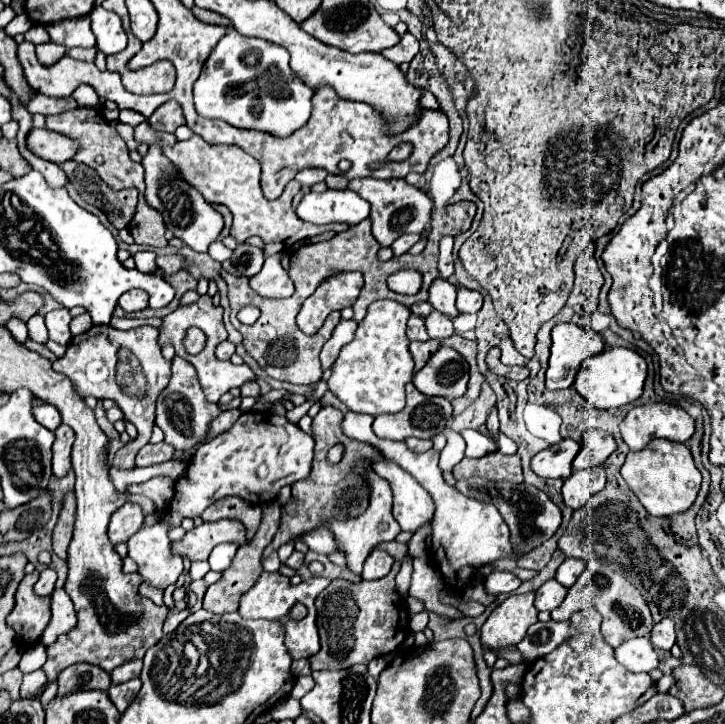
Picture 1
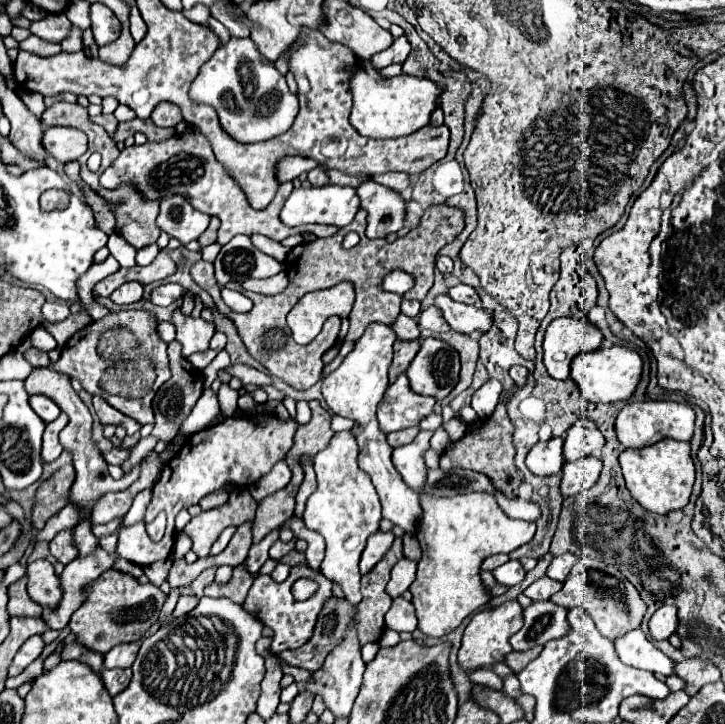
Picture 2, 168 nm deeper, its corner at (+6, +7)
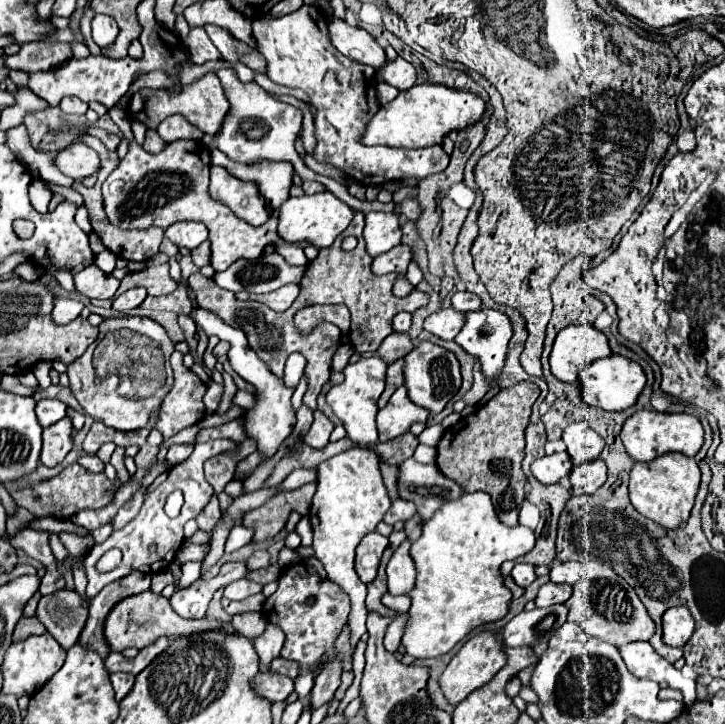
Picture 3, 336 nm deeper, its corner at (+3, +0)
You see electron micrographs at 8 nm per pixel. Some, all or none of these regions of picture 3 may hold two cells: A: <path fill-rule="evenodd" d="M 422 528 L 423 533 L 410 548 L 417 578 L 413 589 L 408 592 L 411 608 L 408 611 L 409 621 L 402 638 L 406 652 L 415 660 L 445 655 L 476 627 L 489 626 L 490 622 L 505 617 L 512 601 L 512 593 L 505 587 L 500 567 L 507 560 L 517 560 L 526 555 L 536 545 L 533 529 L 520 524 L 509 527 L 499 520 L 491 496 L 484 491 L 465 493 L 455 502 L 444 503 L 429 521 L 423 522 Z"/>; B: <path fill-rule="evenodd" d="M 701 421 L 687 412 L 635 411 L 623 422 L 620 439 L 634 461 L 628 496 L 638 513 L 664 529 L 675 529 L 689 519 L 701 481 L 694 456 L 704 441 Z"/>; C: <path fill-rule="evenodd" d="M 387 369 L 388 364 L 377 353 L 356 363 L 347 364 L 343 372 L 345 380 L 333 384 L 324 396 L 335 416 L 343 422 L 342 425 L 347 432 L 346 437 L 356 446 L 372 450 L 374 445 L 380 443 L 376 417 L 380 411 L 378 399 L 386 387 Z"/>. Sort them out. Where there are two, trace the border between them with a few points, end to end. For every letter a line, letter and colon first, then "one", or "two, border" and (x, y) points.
A: one
B: two, border (693, 457), (678, 451), (667, 451), (650, 460), (634, 462)
C: one

